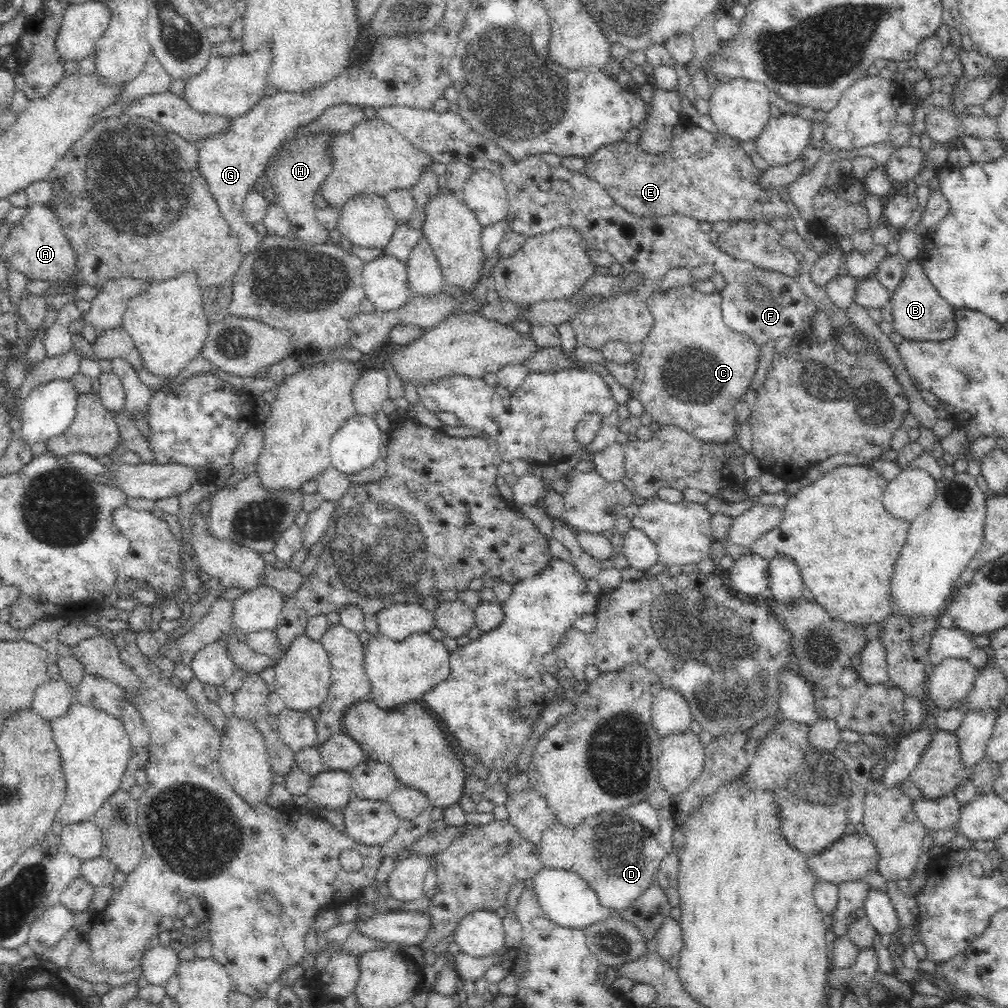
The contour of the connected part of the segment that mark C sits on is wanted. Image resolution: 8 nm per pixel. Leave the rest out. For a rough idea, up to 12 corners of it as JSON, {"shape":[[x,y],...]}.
{"shape":[[721,293],[645,297],[631,398],[728,445],[760,346]]}

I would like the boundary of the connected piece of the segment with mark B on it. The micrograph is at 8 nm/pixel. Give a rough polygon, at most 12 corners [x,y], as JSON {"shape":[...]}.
{"shape":[[917,259],[891,293],[893,332],[941,341],[954,311]]}

